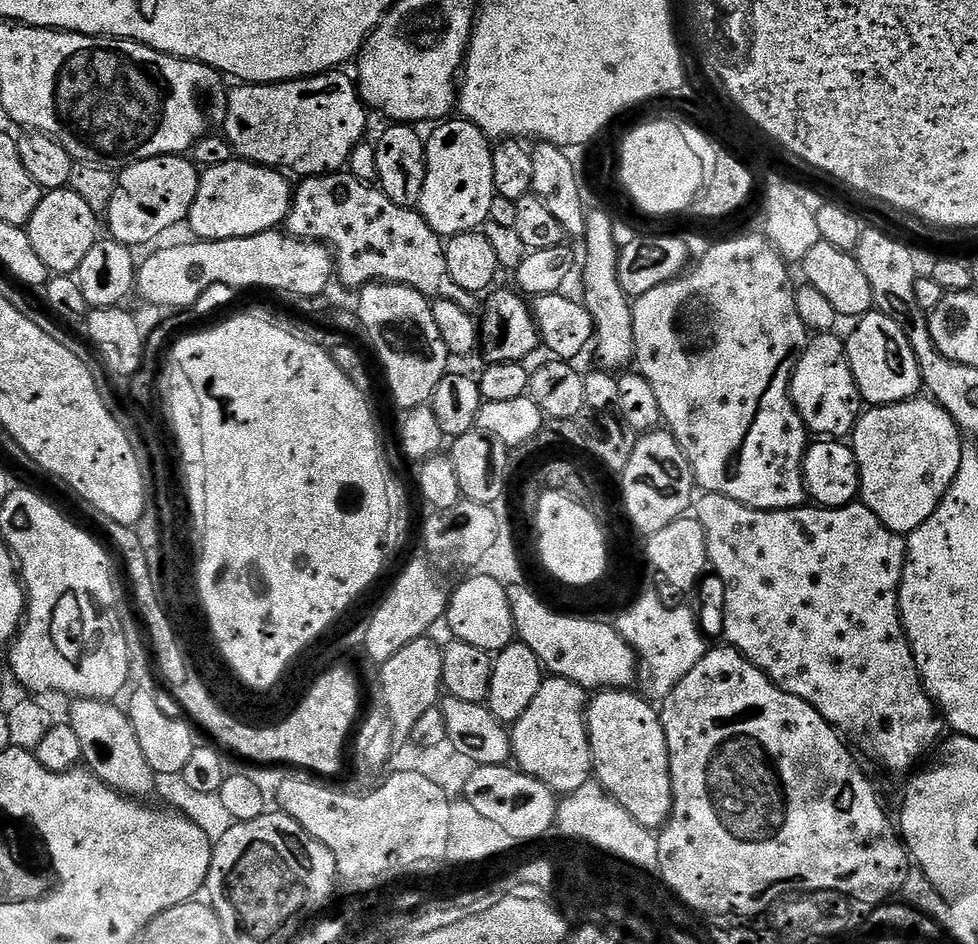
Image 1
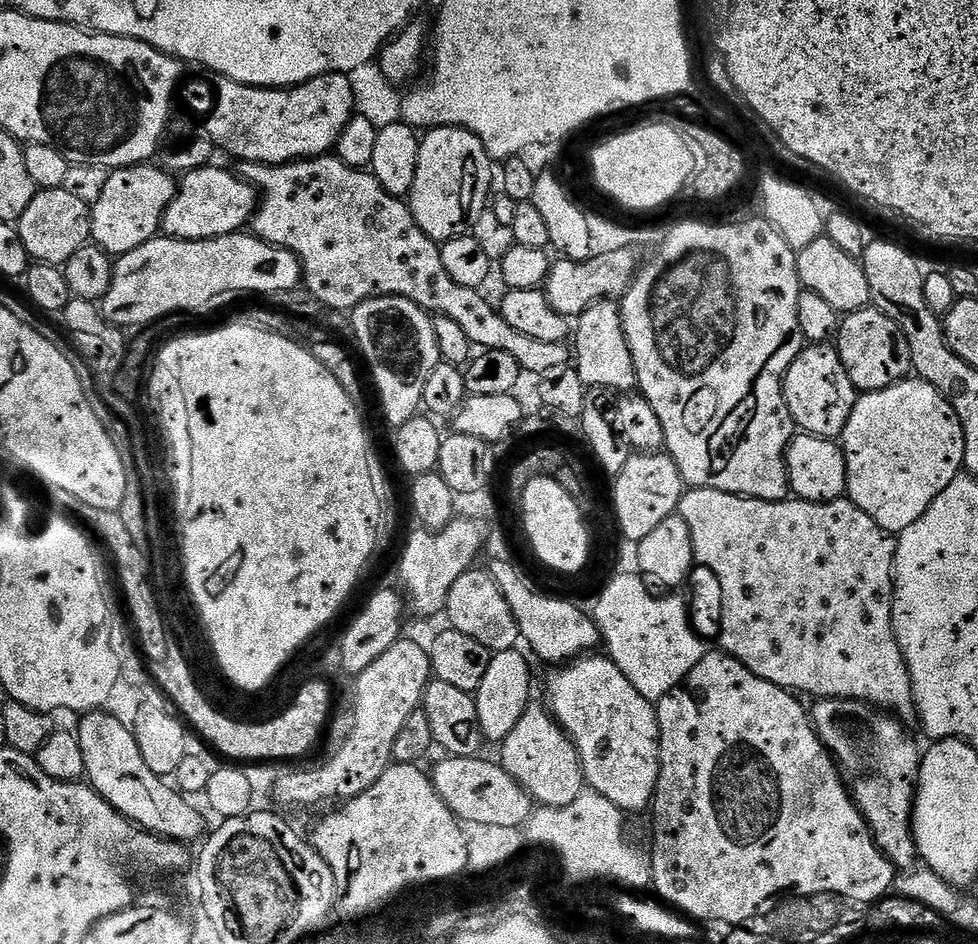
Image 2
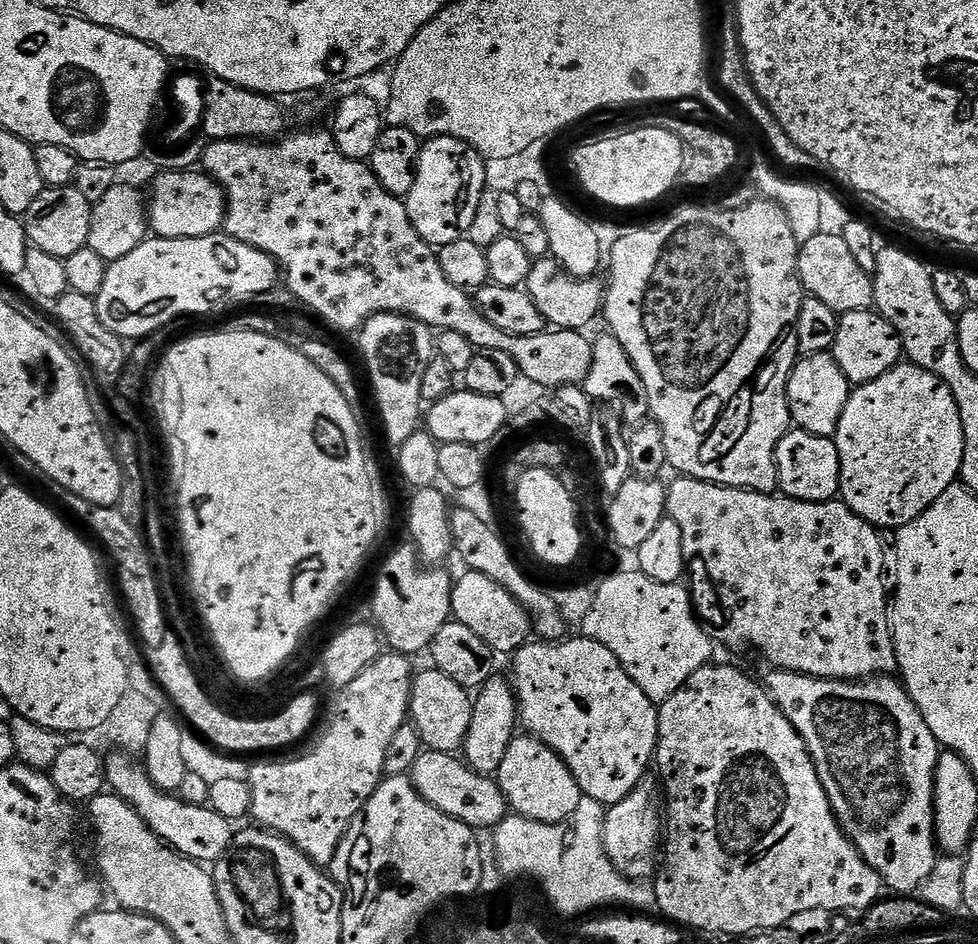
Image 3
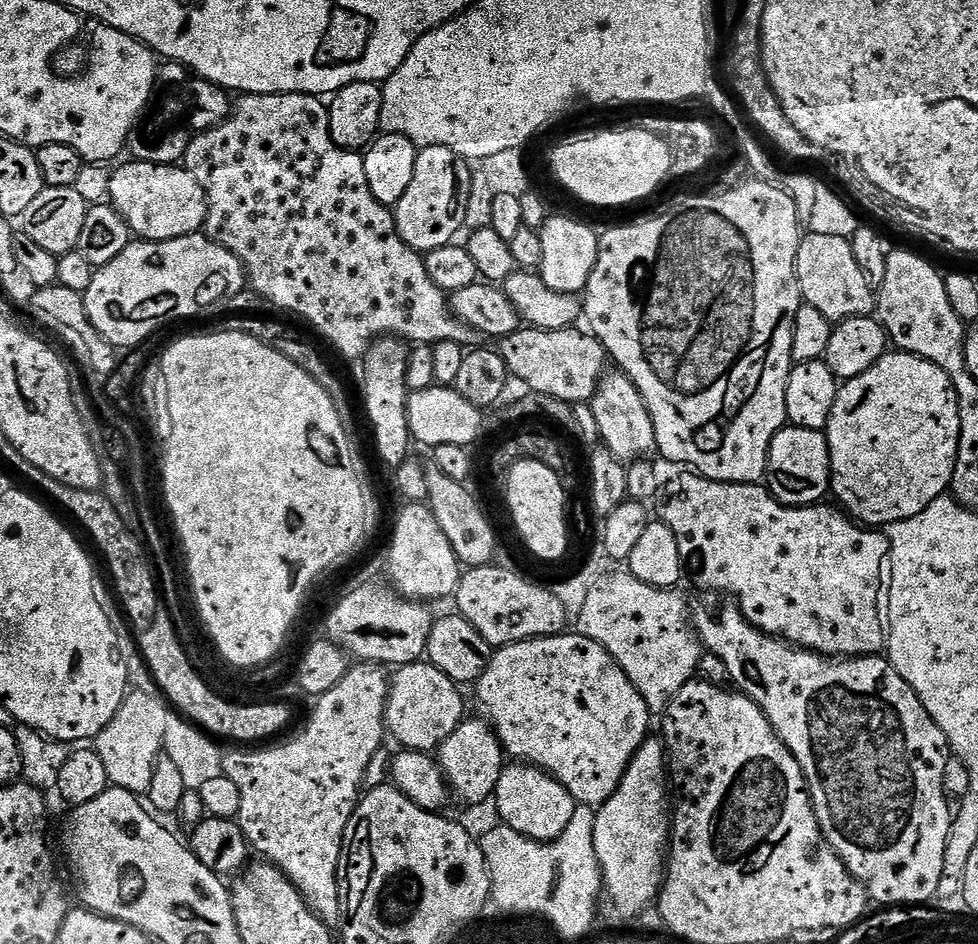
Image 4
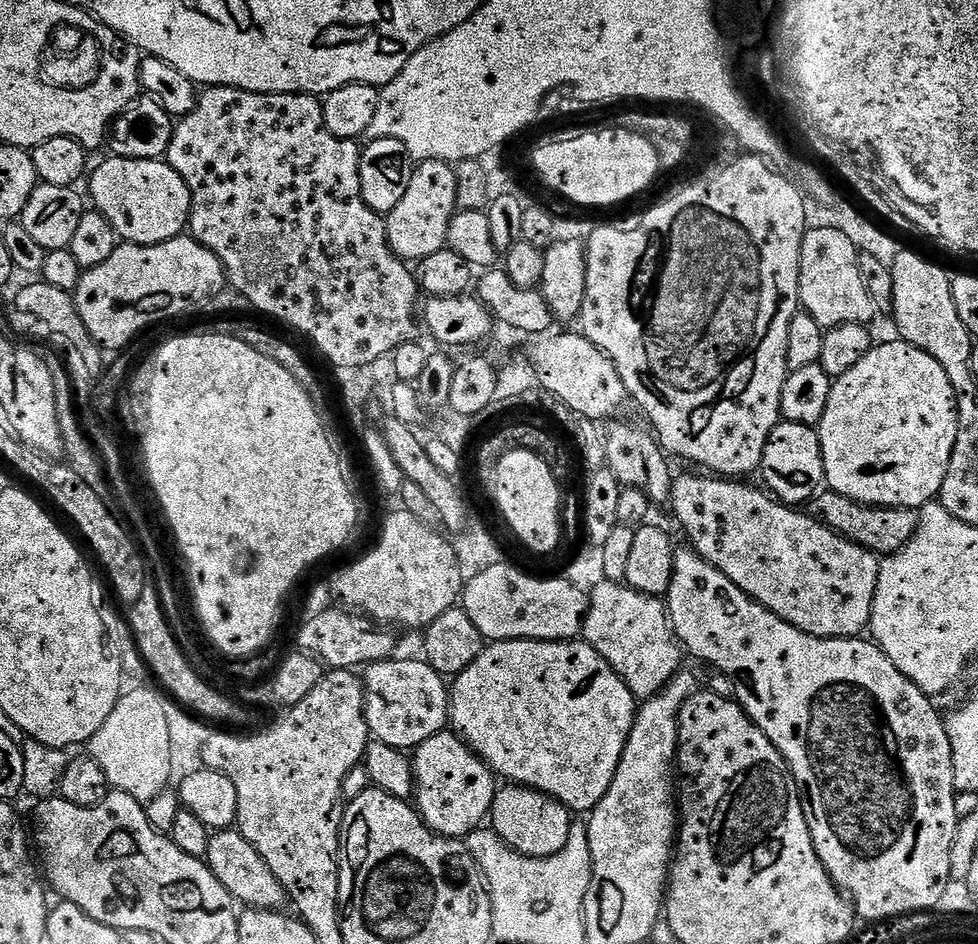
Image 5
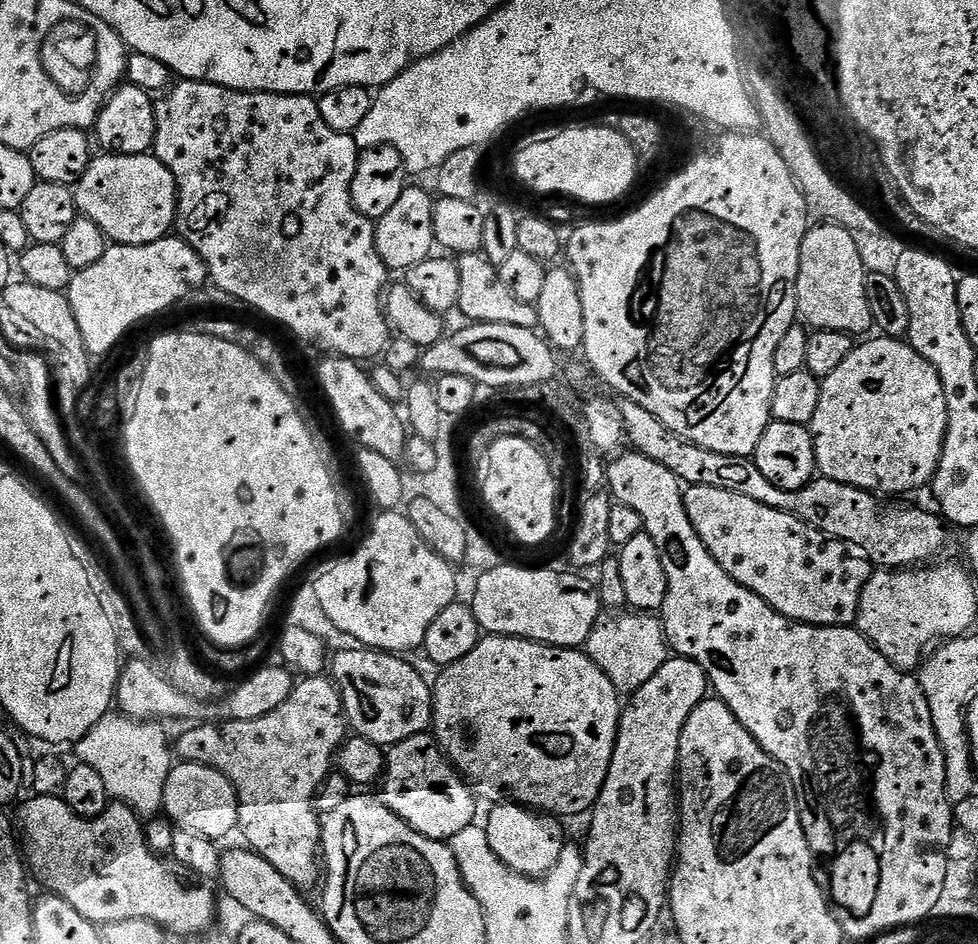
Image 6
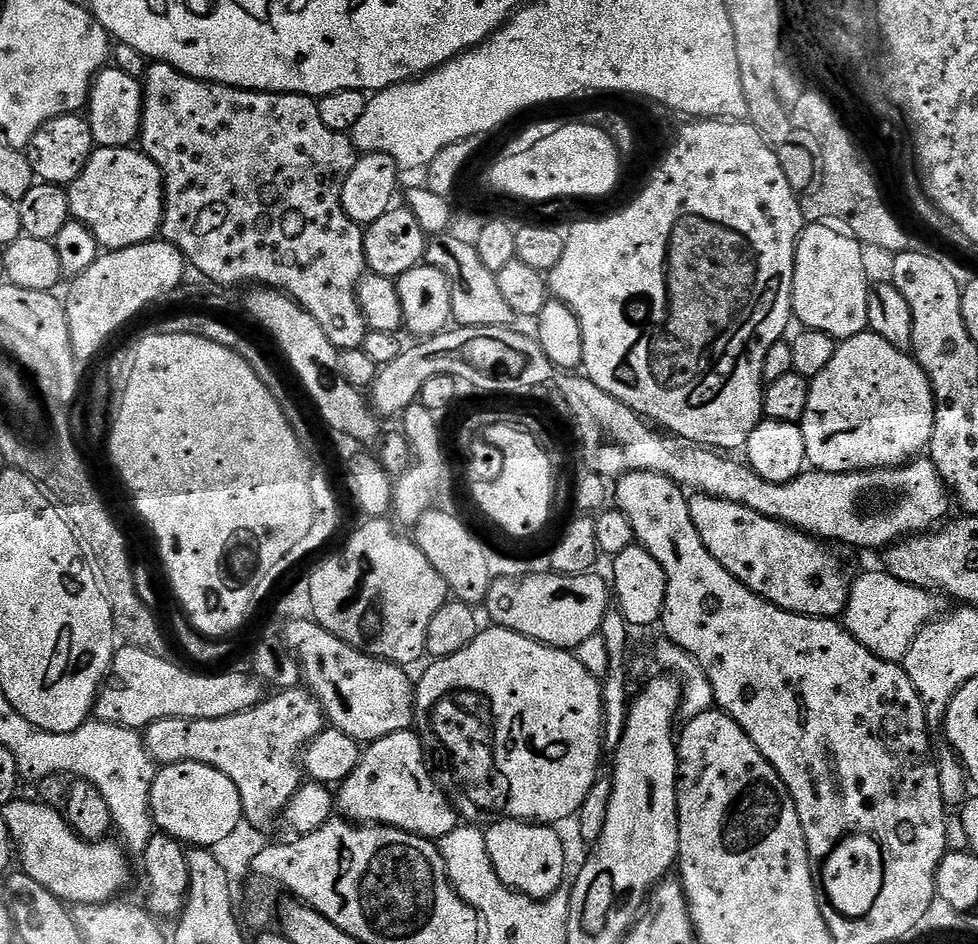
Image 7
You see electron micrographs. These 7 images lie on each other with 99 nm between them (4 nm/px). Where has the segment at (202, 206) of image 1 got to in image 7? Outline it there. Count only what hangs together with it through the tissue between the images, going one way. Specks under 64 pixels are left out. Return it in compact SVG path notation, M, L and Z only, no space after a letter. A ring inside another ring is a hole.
M96 148L82 174L67 185L71 219L82 222L94 234L101 249L117 252L157 239L164 222L164 175L142 150Z

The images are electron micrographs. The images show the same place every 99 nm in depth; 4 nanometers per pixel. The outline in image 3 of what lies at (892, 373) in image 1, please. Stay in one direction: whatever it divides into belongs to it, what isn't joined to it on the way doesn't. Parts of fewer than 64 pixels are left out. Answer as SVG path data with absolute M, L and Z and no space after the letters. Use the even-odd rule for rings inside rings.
M858 310L840 316L838 334L834 338L831 354L838 362L842 374L846 374L849 385L859 386L874 382L874 378L882 378L882 374L901 363L904 347L898 330L894 330L885 316L875 310Z

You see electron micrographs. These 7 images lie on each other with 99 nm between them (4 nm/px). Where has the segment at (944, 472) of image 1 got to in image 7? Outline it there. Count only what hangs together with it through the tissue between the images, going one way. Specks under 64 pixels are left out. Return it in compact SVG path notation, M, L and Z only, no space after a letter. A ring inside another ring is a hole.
M865 330L854 338L839 341L826 370L811 377L806 414L799 425L806 442L808 464L815 471L865 472L868 468L894 468L917 459L932 440L935 421L936 399L916 357L890 346L886 338Z

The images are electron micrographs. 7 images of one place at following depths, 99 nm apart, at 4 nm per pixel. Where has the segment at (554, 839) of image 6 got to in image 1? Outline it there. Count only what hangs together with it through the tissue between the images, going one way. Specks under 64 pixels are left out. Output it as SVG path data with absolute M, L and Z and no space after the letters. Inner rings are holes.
M549 675L538 686L526 714L511 725L512 760L519 771L538 778L557 794L567 794L593 779L592 747L588 737L589 689L561 676Z

